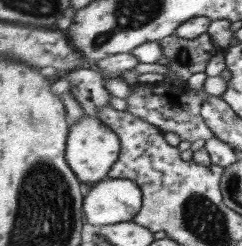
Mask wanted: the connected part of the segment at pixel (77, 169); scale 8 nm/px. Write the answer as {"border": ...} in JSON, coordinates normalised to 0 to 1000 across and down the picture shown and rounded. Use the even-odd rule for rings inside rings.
{"border":[[[351,463],[289,508],[285,561],[273,573],[273,659],[285,663],[318,724],[364,756],[397,752],[405,736],[446,720],[450,683],[488,642],[488,622],[483,553],[405,480]]]}

